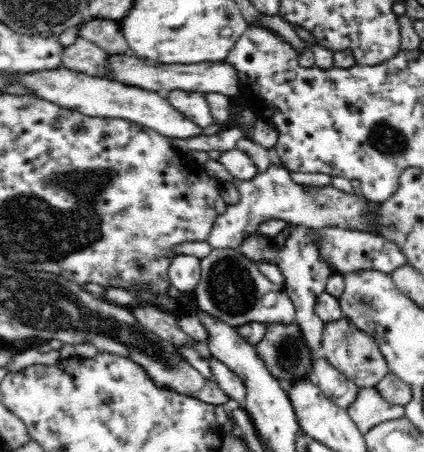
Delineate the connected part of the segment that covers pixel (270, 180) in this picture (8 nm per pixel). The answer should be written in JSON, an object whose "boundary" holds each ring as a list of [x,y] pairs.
{"boundary":[[[209,159],[203,164],[204,171],[221,182],[231,181],[240,193],[236,204],[228,205],[226,212],[216,218],[208,244],[213,248],[239,249],[240,244],[258,231],[258,226],[266,220],[277,218],[294,225],[302,225],[312,230],[322,227],[342,227],[375,234],[379,228],[373,222],[377,203],[362,194],[346,194],[330,186],[312,187],[296,184],[286,167],[270,165],[266,172],[258,173],[250,180],[234,178],[218,160]]]}

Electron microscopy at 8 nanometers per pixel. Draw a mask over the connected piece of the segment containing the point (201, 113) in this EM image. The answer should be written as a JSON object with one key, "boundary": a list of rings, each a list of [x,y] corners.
{"boundary":[[[168,91],[163,93],[172,106],[183,113],[189,120],[192,120],[200,128],[204,129],[215,124],[210,107],[204,94],[186,91]]]}

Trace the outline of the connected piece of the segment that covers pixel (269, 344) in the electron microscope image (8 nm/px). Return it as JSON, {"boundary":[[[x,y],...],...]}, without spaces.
{"boundary":[[[296,321],[290,324],[266,324],[264,338],[254,347],[285,391],[296,379],[312,377],[312,352],[305,346]]]}

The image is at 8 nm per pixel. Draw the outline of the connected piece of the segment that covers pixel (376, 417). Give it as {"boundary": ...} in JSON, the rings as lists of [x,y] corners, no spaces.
{"boundary":[[[374,387],[361,388],[347,411],[363,434],[377,424],[405,416],[404,406],[389,403]]]}

